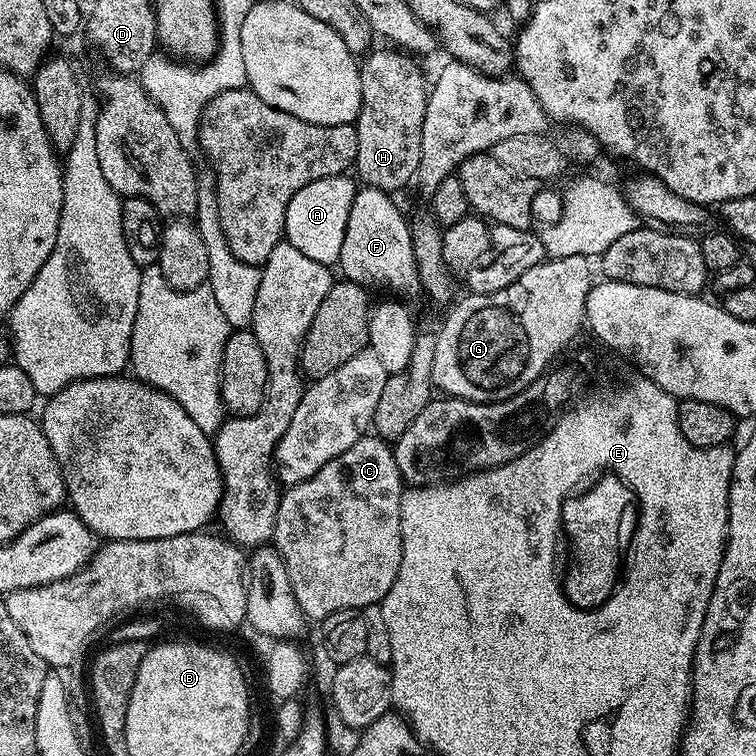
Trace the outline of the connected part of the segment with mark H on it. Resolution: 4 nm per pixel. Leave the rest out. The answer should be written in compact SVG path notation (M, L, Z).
M395 46L380 47L384 48L373 47L359 61L362 78L362 106L355 123L358 134L358 154L354 172L361 185L396 194L399 188L406 187L408 183L411 185L416 179L422 150L422 122L426 118L430 88L426 80L424 84L424 76L420 73L419 66L415 64L417 61L409 53Z

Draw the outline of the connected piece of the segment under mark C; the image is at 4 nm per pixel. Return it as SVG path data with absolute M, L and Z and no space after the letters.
M365 434L360 437L358 442L354 442L354 446L350 446L350 450L342 450L342 454L338 454L338 458L326 462L326 466L322 466L322 470L318 470L318 474L283 489L280 505L278 506L278 518L274 522L271 543L286 566L286 574L290 578L294 598L309 621L322 622L335 612L350 610L351 608L362 610L371 604L379 604L390 590L390 586L394 586L394 578L398 578L398 566L402 566L400 503L405 494L406 485L404 479L400 476L398 462L394 458L392 450L393 445L389 441L381 440L375 434Z

